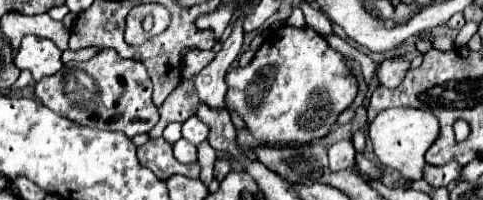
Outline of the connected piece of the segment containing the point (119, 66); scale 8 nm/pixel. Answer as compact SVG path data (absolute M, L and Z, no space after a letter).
M101 49L89 61L69 61L57 75L45 77L35 85L35 97L55 111L85 127L123 131L127 137L149 133L159 121L159 109L151 101L153 83L139 61L121 59L113 49Z

